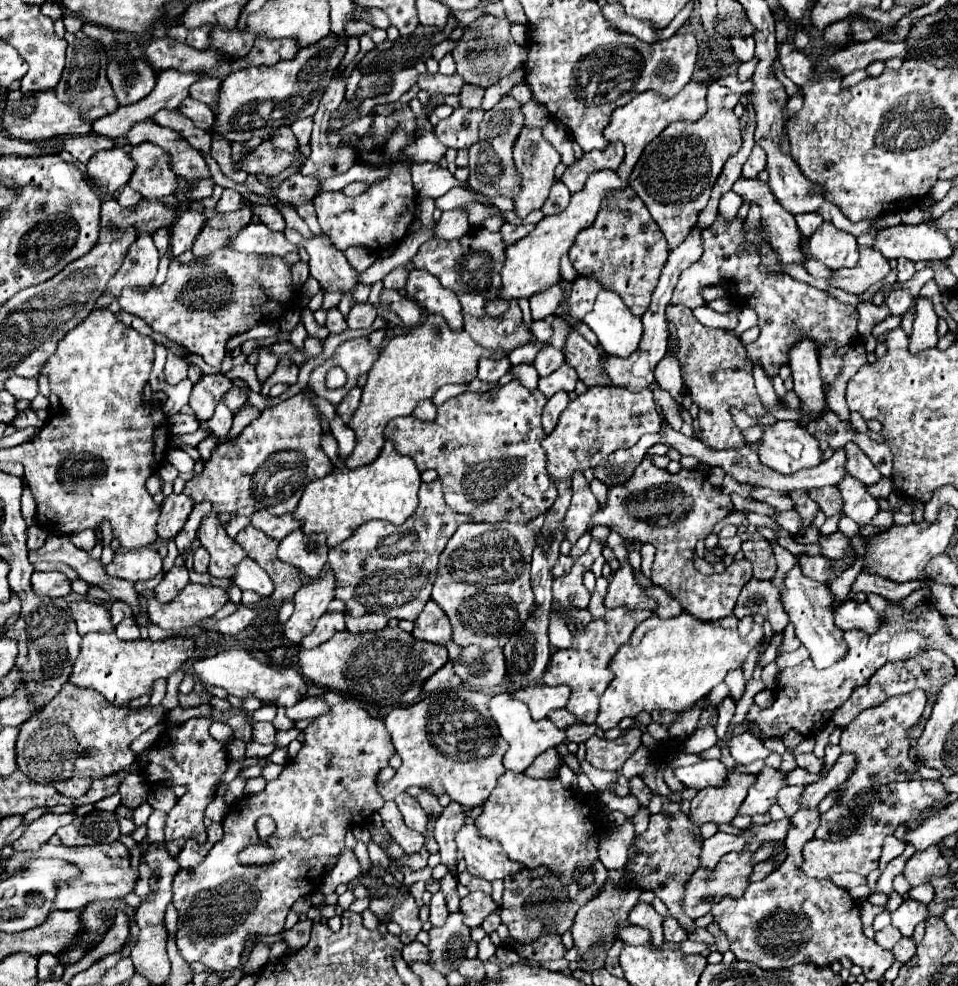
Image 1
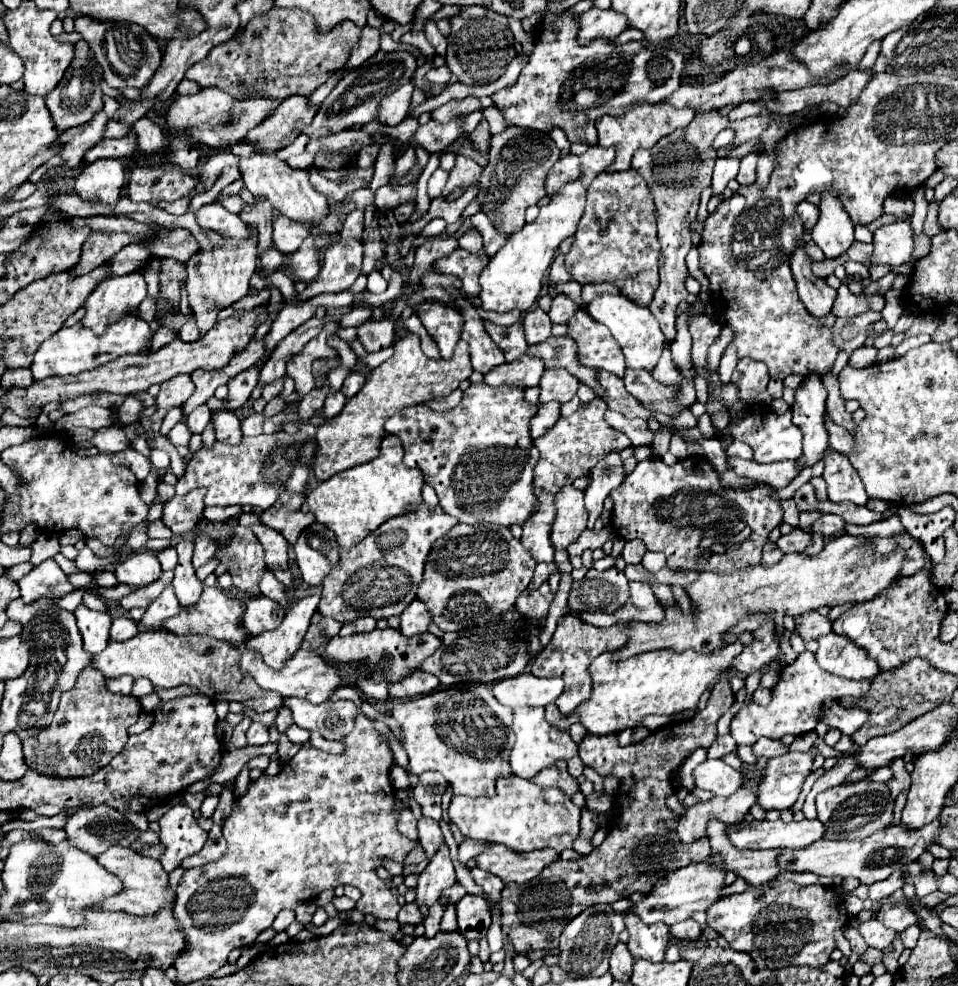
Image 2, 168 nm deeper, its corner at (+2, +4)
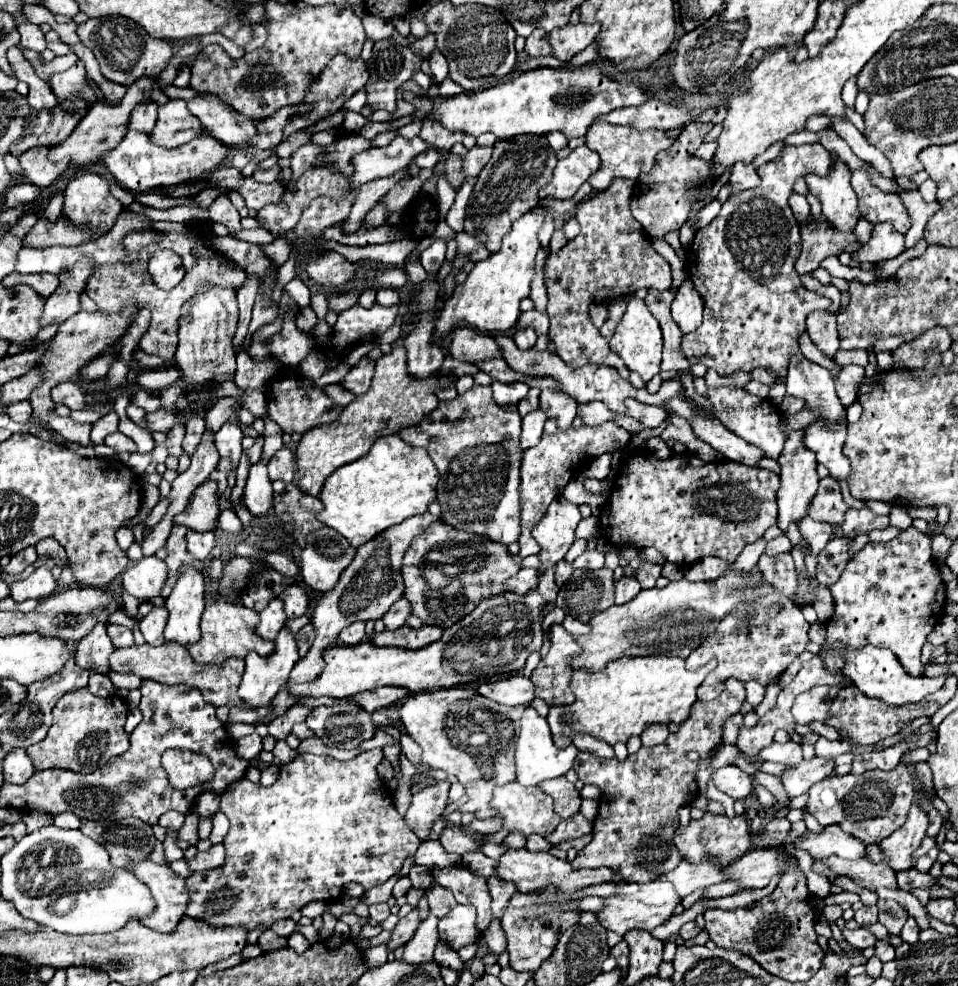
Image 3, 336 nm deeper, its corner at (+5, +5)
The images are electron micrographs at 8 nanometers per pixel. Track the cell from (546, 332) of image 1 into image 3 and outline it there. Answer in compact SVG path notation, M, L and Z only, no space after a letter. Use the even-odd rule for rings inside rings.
M522 327L522 329L518 329L518 331L514 333L514 341L516 341L516 345L518 345L520 349L530 349L530 347L534 347L534 343L536 343L536 333L534 333L534 329L530 329L530 327Z

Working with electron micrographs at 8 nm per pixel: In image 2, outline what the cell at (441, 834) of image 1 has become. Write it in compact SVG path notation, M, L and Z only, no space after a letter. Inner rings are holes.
M443 846L437 856L433 856L433 860L427 864L425 872L419 876L419 886L417 886L417 906L419 908L429 908L433 906L441 892L449 886L453 886L457 882L455 878L455 868L449 856L449 848Z

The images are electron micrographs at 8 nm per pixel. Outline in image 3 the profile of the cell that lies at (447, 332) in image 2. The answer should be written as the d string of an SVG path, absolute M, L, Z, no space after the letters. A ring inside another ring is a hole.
M458 327L450 335L448 353L456 361L482 361L488 357L500 357L500 347L490 335L482 335L470 327Z

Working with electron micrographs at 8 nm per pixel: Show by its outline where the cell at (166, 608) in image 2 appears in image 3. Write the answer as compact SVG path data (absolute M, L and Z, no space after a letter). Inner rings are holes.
M152 607L152 611L140 621L140 633L144 635L146 643L150 645L162 645L164 637L162 637L162 629L166 627L166 607Z

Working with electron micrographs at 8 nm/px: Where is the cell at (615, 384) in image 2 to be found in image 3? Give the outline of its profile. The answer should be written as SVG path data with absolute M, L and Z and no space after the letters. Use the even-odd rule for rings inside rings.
M626 399L626 415L628 417L634 417L636 421L640 421L642 425L650 427L650 429L656 429L666 417L668 413L664 411L662 413L662 407L654 407L654 405L644 405L636 399Z

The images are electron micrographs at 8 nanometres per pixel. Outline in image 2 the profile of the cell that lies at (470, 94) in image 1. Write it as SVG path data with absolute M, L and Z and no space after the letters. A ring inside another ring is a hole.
M469 96L469 98L463 98L463 100L451 100L451 102L443 104L441 108L431 112L431 118L437 120L437 122L449 122L455 116L465 116L465 114L471 114L471 112L475 112L479 108L481 108L479 98Z

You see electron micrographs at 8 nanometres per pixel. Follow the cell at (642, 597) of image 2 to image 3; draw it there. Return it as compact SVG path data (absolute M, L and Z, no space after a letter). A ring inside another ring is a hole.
M622 577L620 581L616 581L616 603L622 605L626 601L632 601L640 589L642 587L634 577Z

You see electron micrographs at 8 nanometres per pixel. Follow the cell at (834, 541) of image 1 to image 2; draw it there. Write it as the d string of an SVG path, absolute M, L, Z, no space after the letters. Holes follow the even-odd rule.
M795 528L791 534L785 534L777 540L777 546L787 554L787 552L803 552L811 544L811 534L801 532Z

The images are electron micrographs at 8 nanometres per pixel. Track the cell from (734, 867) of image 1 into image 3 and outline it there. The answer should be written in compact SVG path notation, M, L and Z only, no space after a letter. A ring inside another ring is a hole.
M650 881L650 883L638 883L638 885L626 885L626 883L618 883L616 887L616 895L604 901L604 909L598 913L598 919L602 921L602 925L618 935L624 935L630 929L656 929L658 925L666 923L672 915L676 905L682 903L682 897L678 897L678 893L674 891L674 887L670 885L670 881Z

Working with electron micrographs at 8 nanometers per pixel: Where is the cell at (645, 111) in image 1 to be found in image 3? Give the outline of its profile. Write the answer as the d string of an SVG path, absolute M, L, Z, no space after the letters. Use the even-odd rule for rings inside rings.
M596 121L590 131L586 133L586 147L596 151L602 159L600 169L588 179L588 183L592 185L594 191L604 191L612 177L624 177L624 179L634 179L642 173L642 171L650 171L650 167L654 165L654 159L660 151L668 149L674 143L674 139L668 135L666 129L646 129L646 131L638 131L634 127L624 127L624 125L610 125L606 121Z

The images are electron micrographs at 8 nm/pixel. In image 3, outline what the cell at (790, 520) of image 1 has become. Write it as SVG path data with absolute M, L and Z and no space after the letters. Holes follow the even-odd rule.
M868 507L866 509L850 509L850 511L846 511L846 519L840 527L842 527L842 533L846 537L856 537L856 535L868 533L872 529L888 527L888 517L876 515Z

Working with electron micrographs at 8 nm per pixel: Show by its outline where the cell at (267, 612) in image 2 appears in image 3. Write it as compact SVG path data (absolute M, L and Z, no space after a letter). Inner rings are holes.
M272 599L268 603L268 607L258 613L258 617L260 617L260 623L256 625L256 633L258 633L258 637L268 639L268 641L274 641L274 637L278 635L282 625L286 625L286 621L288 621L286 613L282 611L280 599Z

